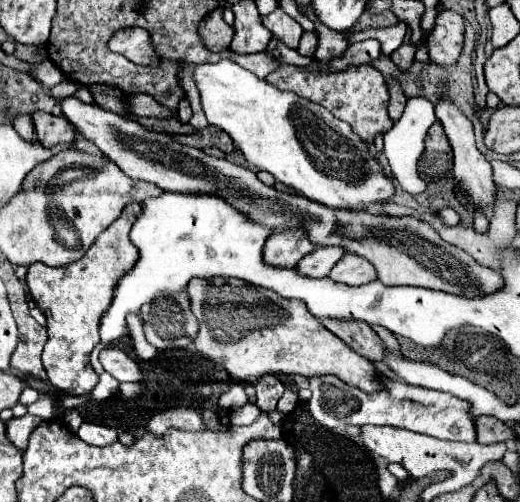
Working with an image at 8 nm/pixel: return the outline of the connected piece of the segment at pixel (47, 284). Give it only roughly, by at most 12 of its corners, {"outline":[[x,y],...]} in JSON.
{"outline":[[139,203],[79,261],[29,267],[47,317],[43,367],[69,397],[99,381],[89,355],[113,289],[139,257]]}

